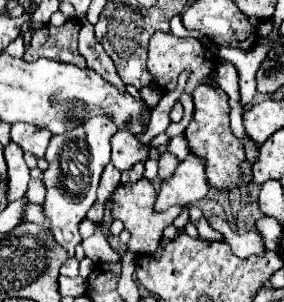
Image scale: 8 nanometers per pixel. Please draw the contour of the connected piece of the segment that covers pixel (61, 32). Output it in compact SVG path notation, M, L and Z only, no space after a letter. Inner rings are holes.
M69 19L63 27L45 25L37 29L31 37L31 47L27 47L25 59L35 61L39 57L57 59L63 63L73 63L79 67L87 67L85 57L77 51L77 35L81 23L77 19Z

